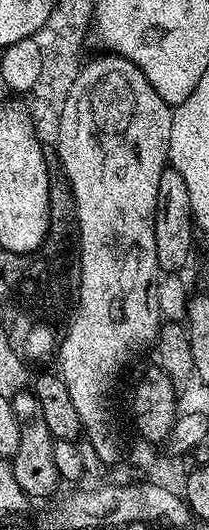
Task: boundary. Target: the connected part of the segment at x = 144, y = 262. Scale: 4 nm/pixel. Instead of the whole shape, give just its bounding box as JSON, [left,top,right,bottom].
[54,52,173,467]

